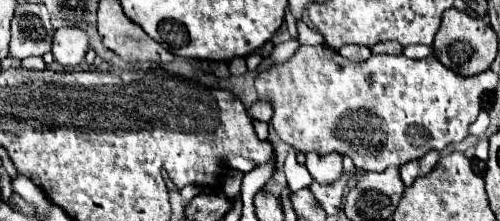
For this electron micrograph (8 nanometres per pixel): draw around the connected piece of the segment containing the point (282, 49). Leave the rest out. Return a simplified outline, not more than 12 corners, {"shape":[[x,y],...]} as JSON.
{"shape":[[296,40],[274,46],[274,64],[286,62],[300,44]]}

